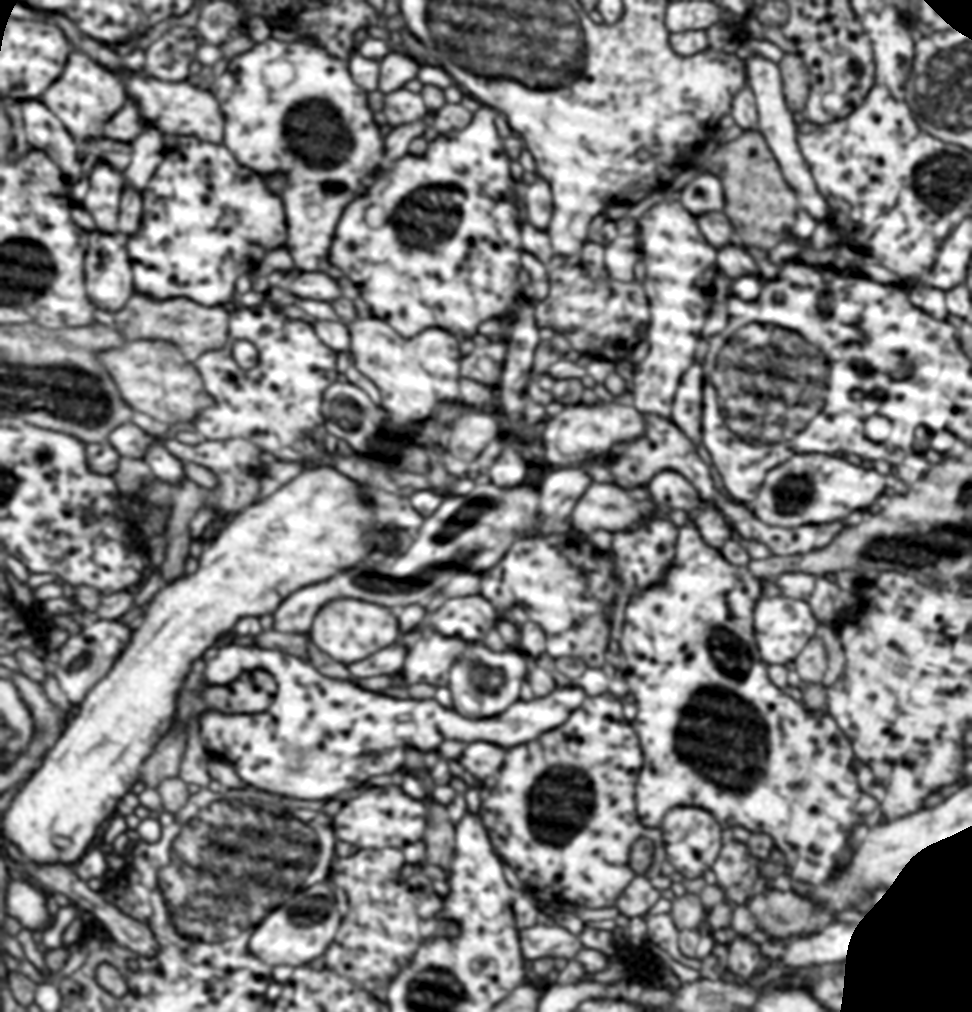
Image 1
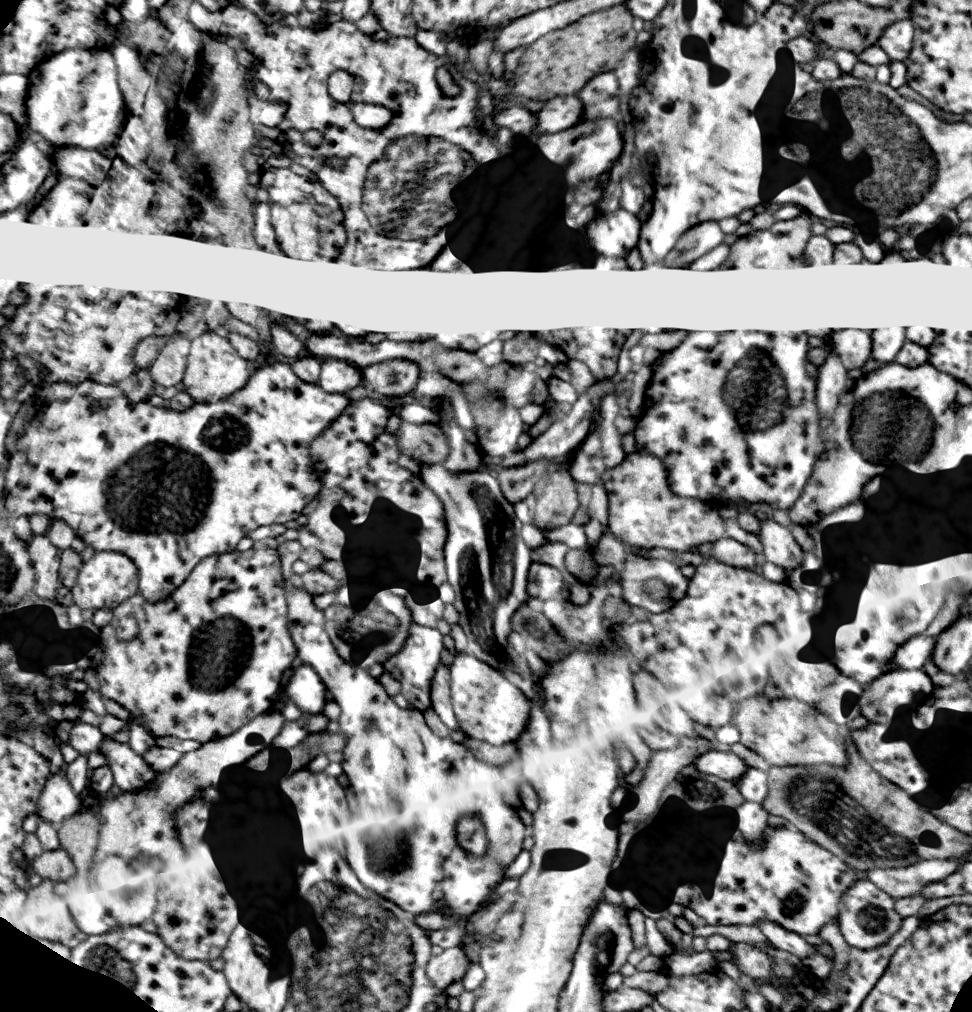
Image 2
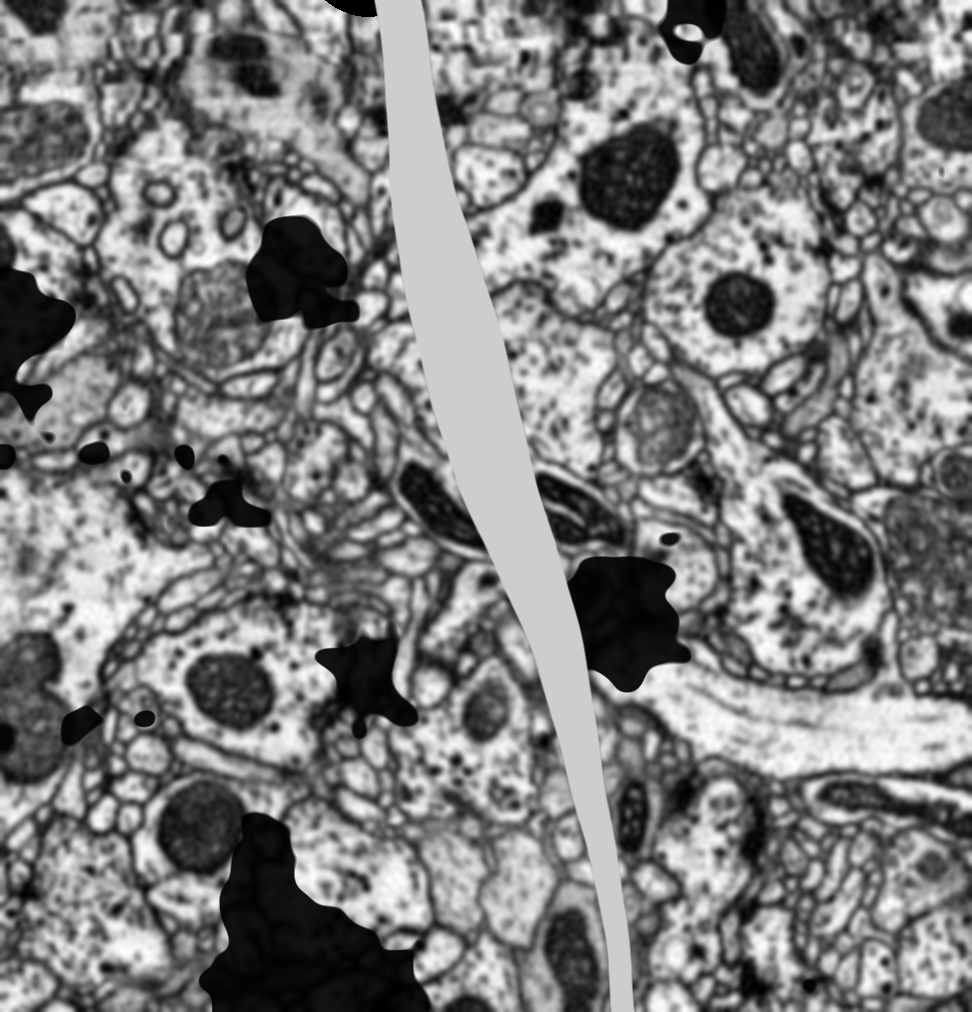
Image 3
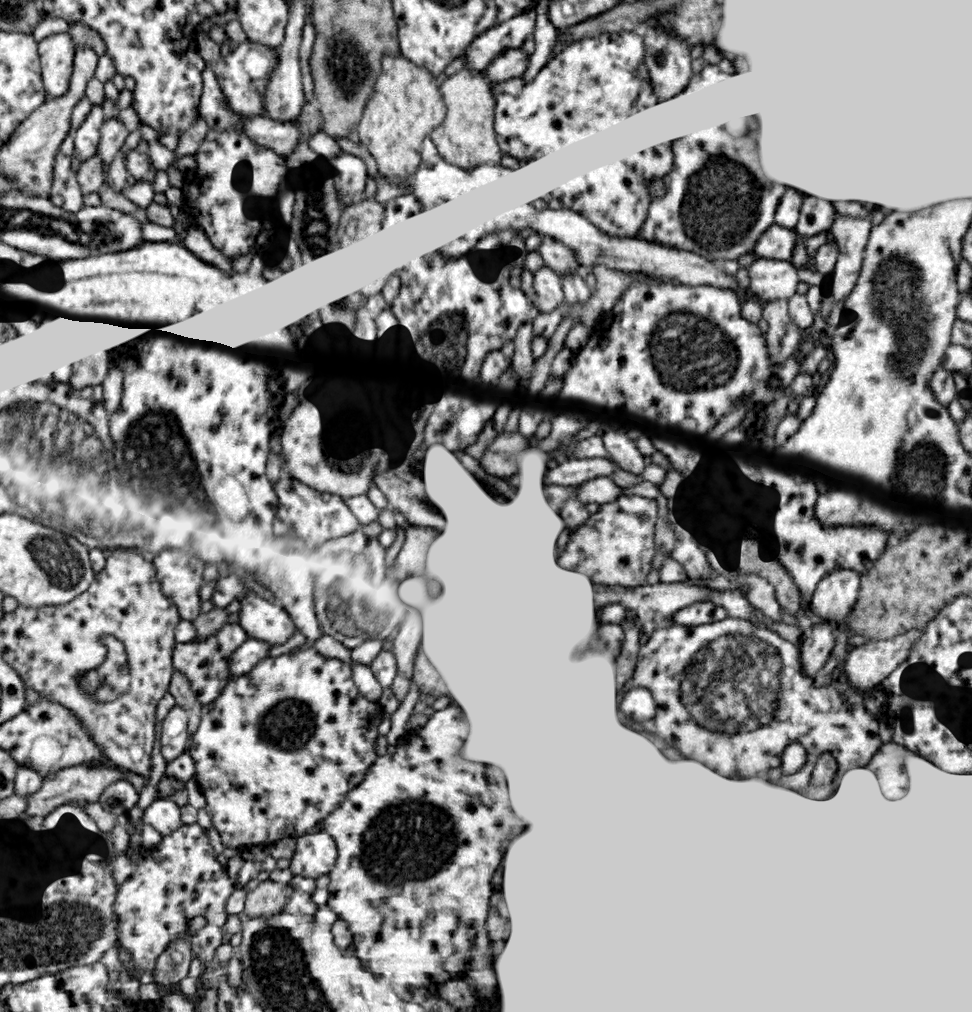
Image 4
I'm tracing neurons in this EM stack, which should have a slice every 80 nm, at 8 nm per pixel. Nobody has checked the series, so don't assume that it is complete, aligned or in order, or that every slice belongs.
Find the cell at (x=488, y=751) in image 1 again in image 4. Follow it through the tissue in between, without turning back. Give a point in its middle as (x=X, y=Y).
(x=266, y=620)

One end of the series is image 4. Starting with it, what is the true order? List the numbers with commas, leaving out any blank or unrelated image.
4, 3, 2, 1

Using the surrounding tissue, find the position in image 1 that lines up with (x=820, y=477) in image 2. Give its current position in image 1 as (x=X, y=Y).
(x=327, y=218)

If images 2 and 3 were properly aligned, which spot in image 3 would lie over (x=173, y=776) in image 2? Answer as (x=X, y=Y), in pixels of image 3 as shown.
(x=863, y=311)

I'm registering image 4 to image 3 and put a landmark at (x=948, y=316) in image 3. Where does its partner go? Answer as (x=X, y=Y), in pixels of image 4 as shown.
(x=73, y=729)

